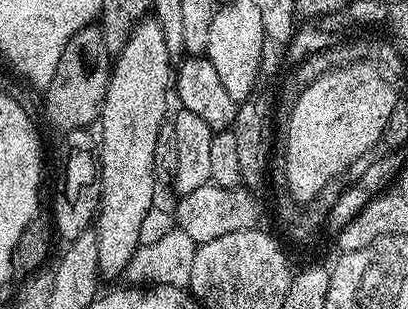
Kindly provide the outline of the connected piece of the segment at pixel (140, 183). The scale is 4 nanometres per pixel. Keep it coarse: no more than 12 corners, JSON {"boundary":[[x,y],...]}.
{"boundary":[[142,19],[99,118],[102,278],[124,274],[154,208],[171,58]]}

